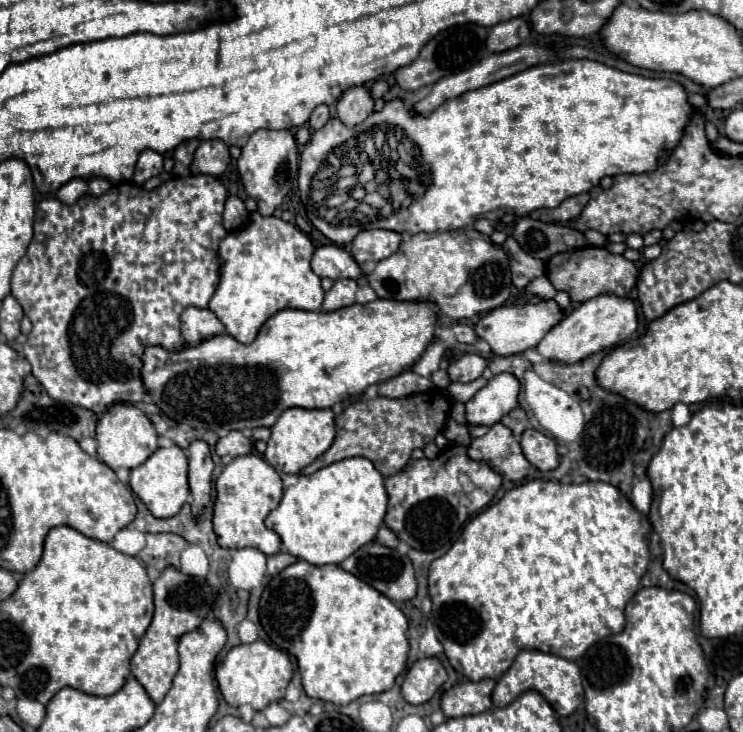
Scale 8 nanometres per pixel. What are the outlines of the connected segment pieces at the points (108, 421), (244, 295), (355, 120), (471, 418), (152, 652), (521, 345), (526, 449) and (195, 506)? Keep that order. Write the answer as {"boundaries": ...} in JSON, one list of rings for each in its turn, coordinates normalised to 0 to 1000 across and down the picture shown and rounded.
{"boundaries":[[[[153,552],[145,563],[140,563],[129,582],[129,601],[132,601],[132,626],[151,642],[183,639],[213,615],[213,593],[202,571],[178,552]]],[[[339,290],[331,311],[310,317],[296,331],[299,377],[283,410],[283,423],[304,445],[304,454],[326,470],[339,467],[350,445],[382,421],[431,423],[436,396],[431,380],[417,366],[420,347],[417,325],[396,306]]],[[[471,117],[455,137],[455,161],[466,169],[466,172],[482,172],[485,167],[490,167],[490,161],[498,158],[498,153],[503,153],[503,134],[498,128],[498,120],[493,117]]],[[[676,508],[670,514],[662,514],[659,522],[649,533],[643,533],[633,549],[627,549],[630,579],[662,582],[697,555],[697,536],[700,522],[692,511]]],[[[226,773],[215,781],[207,795],[207,844],[194,869],[188,872],[186,888],[178,896],[178,921],[197,940],[207,962],[215,962],[231,937],[231,926],[240,918],[240,874],[250,863],[264,861],[272,847],[283,844],[285,831],[293,820],[293,806],[277,795],[277,790],[258,790],[242,781],[237,773]]],[[[727,410],[724,415],[697,415],[697,418],[673,418],[662,423],[654,434],[649,434],[638,448],[646,451],[646,462],[662,473],[665,484],[689,486],[703,484],[708,478],[719,478],[724,467],[735,459],[740,448],[746,448],[754,437],[759,437],[762,423],[756,423],[746,410]]],[[[711,585],[711,587],[705,587],[700,607],[703,607],[703,617],[711,626],[711,631],[716,637],[721,637],[724,642],[738,645],[738,642],[751,639],[754,620],[751,620],[748,604],[740,596],[735,596],[719,585]]],[[[258,601],[253,612],[253,661],[258,672],[258,699],[264,705],[272,702],[277,686],[283,683],[283,650],[288,642],[288,631],[283,623],[283,609],[275,601]]]]}

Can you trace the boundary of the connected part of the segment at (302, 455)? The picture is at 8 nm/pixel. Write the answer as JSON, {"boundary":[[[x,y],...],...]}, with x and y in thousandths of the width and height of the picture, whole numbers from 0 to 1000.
{"boundary":[[[388,557],[385,563],[380,563],[374,577],[363,587],[366,587],[366,596],[361,601],[355,626],[371,645],[401,650],[406,645],[406,639],[420,634],[431,620],[436,620],[447,609],[450,596],[452,596],[450,563],[441,557],[439,560]]]}

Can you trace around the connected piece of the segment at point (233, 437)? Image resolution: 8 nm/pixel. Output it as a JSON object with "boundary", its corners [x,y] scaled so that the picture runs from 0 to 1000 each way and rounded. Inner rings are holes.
{"boundary":[[[310,590],[307,596],[296,598],[291,607],[291,620],[293,623],[326,623],[339,617],[339,601],[328,590]]]}

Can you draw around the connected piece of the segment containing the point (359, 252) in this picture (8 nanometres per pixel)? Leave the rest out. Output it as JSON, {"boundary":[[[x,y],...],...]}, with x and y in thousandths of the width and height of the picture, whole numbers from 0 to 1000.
{"boundary":[[[487,314],[474,331],[474,350],[482,361],[511,358],[536,342],[538,328],[541,320],[528,314]]]}

